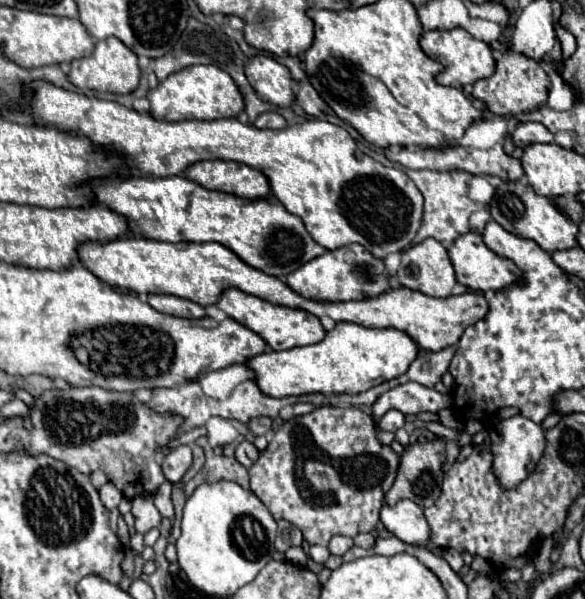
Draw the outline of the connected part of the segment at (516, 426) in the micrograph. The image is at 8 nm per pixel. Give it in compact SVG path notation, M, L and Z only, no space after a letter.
M522 415L502 419L498 423L498 427L490 433L490 439L492 439L492 455L494 455L494 473L500 479L504 489L512 489L520 481L524 481L534 471L534 467L540 461L544 447L546 447L544 429L538 423L534 423Z

